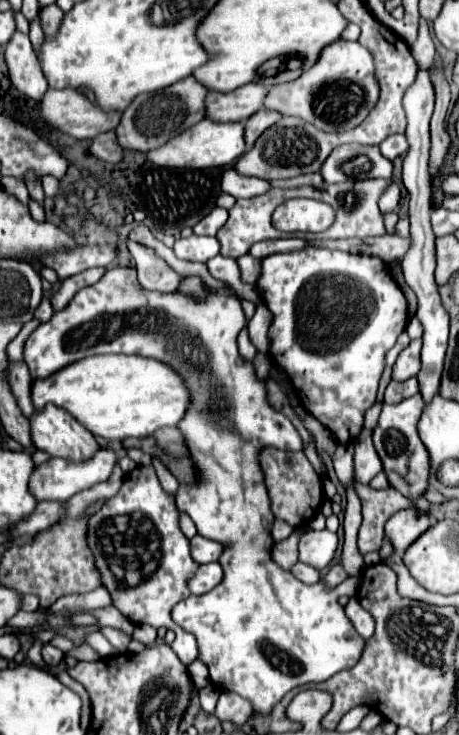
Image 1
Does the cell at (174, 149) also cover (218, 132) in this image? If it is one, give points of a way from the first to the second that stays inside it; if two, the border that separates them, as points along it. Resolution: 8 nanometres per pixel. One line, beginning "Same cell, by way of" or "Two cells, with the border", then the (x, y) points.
Same cell, by way of (196, 144)

